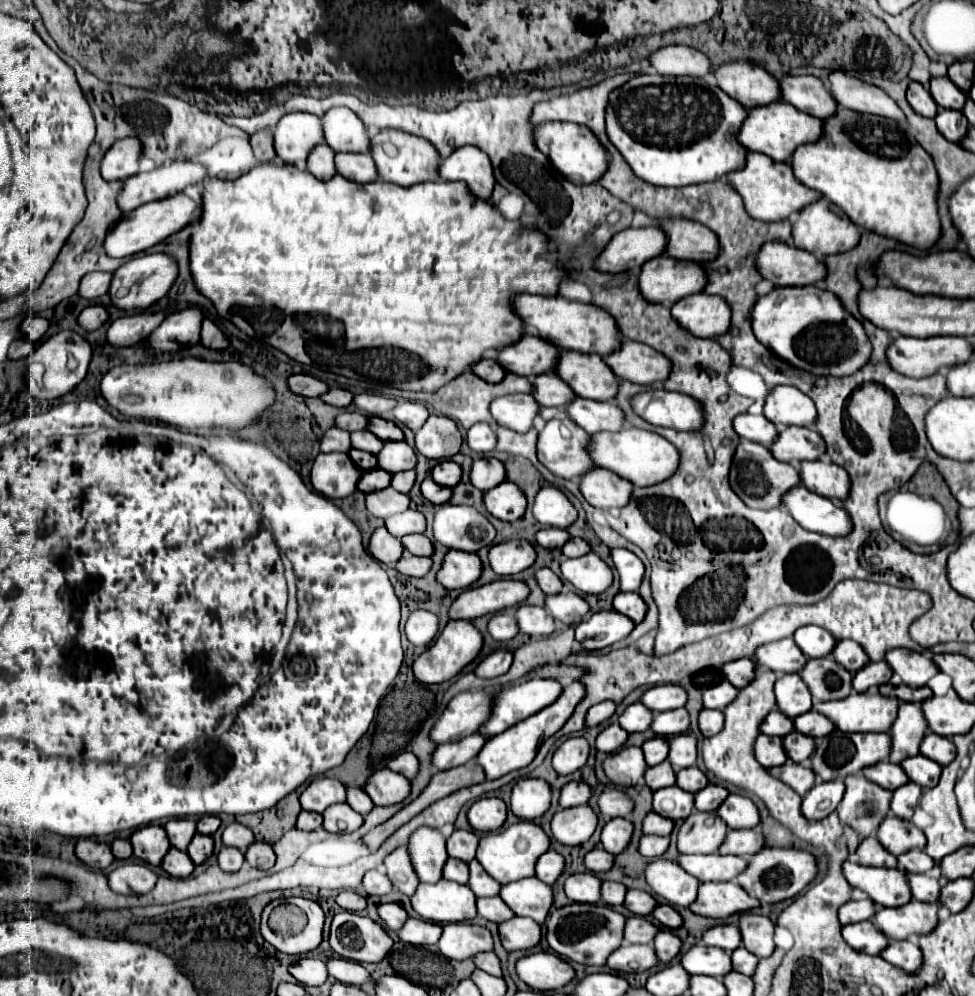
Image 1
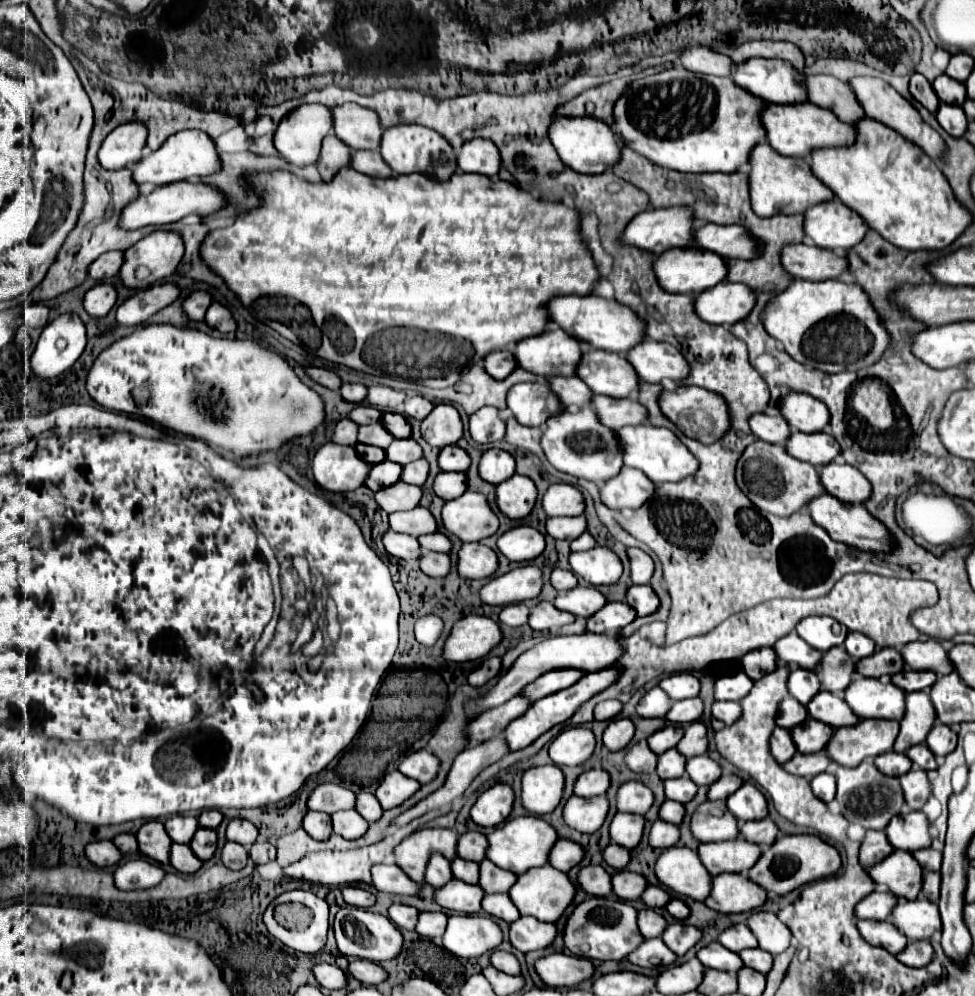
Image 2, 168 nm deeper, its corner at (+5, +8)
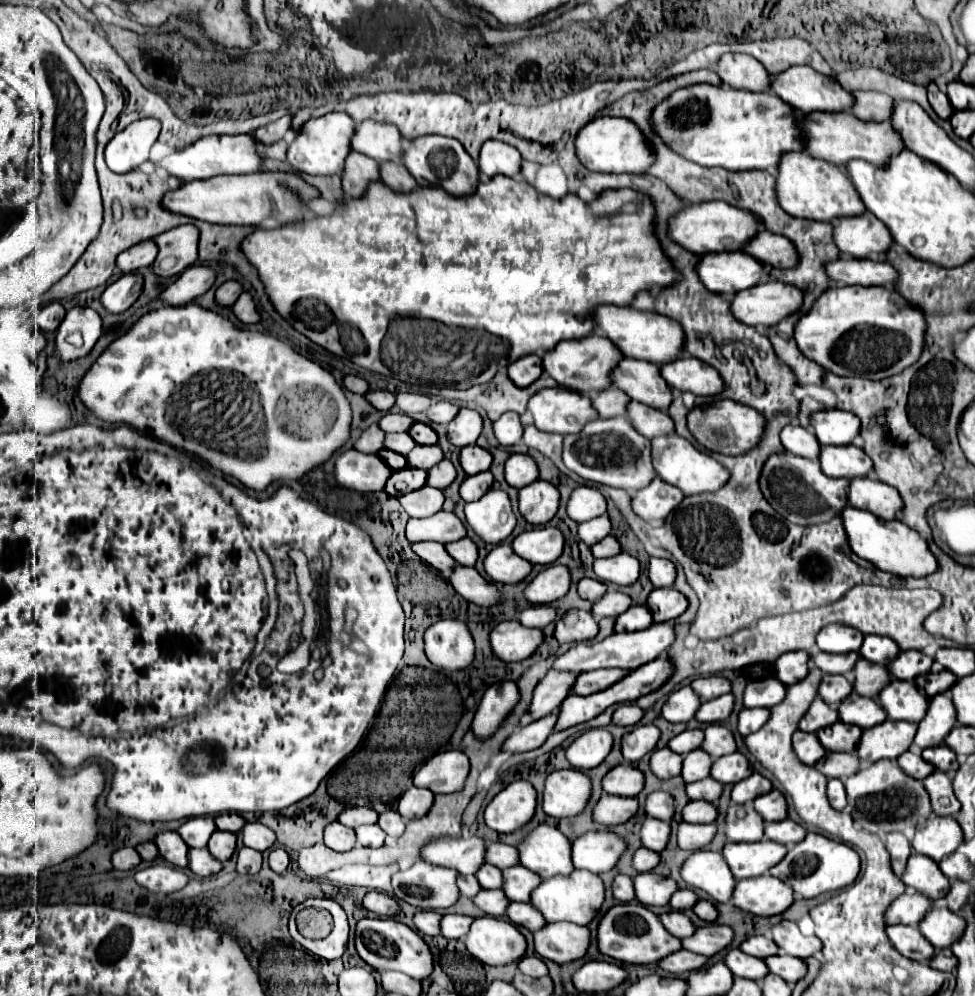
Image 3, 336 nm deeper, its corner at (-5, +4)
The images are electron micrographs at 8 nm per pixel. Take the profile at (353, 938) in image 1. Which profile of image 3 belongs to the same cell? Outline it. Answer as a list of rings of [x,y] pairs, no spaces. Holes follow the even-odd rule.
[[[360,919],[356,923],[356,951],[374,969],[402,971],[414,979],[424,979],[432,973],[432,953],[424,939],[408,925],[394,919]]]

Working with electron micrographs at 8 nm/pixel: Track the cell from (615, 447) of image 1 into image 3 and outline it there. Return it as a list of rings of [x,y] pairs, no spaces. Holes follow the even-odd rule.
[[[676,433],[654,437],[650,443],[652,443],[652,465],[654,465],[656,475],[664,479],[666,483],[672,483],[674,487],[678,487],[684,495],[716,491],[728,479],[728,471],[716,459],[698,451],[688,439]]]

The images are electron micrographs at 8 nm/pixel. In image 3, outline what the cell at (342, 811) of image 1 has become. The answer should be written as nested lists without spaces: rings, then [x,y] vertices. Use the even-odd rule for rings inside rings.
[[[360,825],[354,829],[356,841],[364,847],[382,847],[386,833],[378,825]]]

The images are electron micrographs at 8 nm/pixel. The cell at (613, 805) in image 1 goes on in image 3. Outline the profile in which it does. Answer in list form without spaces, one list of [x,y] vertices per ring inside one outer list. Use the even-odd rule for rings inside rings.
[[[664,791],[650,793],[646,797],[646,801],[644,801],[642,807],[644,807],[646,815],[656,817],[656,819],[662,819],[662,821],[670,821],[672,819],[672,813],[674,813],[672,795],[670,793],[664,793]]]

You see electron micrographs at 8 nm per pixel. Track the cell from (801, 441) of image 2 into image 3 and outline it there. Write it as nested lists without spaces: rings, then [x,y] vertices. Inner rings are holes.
[[[826,445],[820,449],[820,467],[828,477],[860,477],[872,471],[870,457],[856,445]]]

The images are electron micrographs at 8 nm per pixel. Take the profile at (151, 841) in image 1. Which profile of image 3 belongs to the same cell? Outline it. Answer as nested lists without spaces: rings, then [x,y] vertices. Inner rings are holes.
[[[164,831],[164,833],[156,835],[154,843],[160,851],[160,857],[164,857],[174,867],[188,865],[188,845],[184,845],[184,841],[180,841],[176,831]]]

